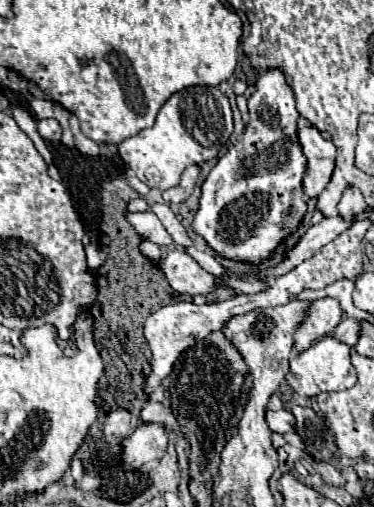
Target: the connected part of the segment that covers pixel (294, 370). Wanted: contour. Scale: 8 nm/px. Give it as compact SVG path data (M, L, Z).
M332 336L320 338L316 344L312 344L308 350L296 354L290 360L290 372L286 374L286 382L292 386L292 390L300 396L318 396L322 392L330 390L348 390L356 384L356 372L350 364L350 346L342 344L340 340L334 340Z

